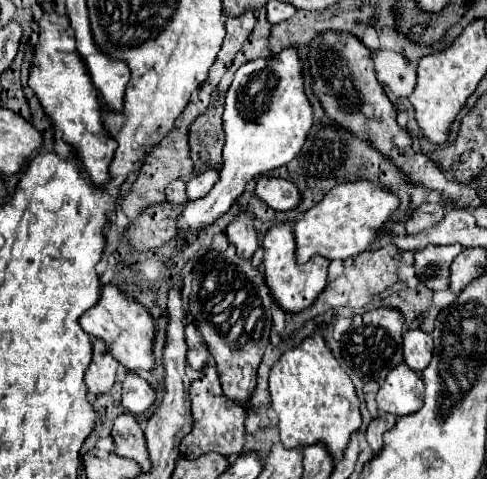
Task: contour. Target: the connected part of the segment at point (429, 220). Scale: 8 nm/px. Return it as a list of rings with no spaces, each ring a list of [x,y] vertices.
[[[425,203],[423,207],[419,207],[409,221],[405,221],[405,231],[409,235],[415,235],[423,229],[429,229],[431,225],[437,225],[439,221],[443,221],[445,217],[445,209],[441,205],[433,205],[433,203]]]

